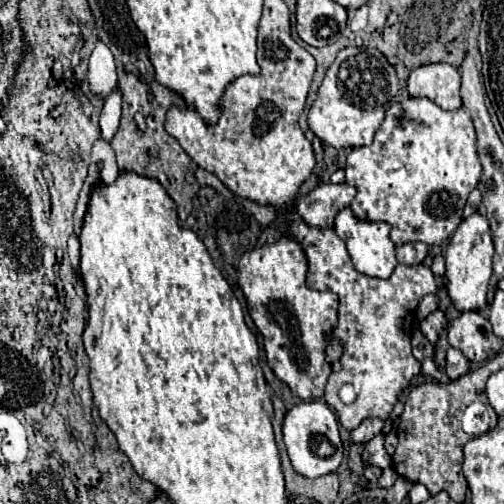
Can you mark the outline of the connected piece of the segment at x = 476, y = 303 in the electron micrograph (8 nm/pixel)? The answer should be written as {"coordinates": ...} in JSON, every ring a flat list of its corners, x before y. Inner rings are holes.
{"coordinates":[[475,213,457,227,457,231,451,235,447,251,445,251,447,293,457,311,463,313,463,311,485,309,489,277,491,277,491,257,493,257,493,239,491,239,491,231,489,231,489,221,485,219,485,215]]}

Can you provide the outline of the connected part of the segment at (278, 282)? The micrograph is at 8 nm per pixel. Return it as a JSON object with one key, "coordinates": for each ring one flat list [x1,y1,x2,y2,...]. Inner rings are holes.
{"coordinates":[[283,235,273,245,265,245,261,249,253,249,243,255,243,261,239,261,239,277,237,283,245,295,247,311,263,335,263,349,267,355,267,363,273,369,273,373,285,381,295,395,301,399,321,399,327,377,331,375,331,365,325,361,325,333,329,333,337,325,337,307,339,299,333,293,327,291,313,291,305,285,307,275,307,257,297,241]]}

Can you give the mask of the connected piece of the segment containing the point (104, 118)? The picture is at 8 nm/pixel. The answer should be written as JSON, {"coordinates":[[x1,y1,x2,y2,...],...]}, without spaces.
{"coordinates":[[115,89,113,95,109,95,109,99,105,101,103,111,101,111,99,127,101,127,103,139,107,139,107,141,113,139,113,135,117,133,117,127,119,127,119,117,121,117,121,93,119,93,119,89]]}

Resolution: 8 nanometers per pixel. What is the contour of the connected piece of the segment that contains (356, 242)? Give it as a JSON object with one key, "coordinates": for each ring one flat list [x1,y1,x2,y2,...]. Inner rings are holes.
{"coordinates":[[345,207,337,213,333,229,345,241,349,257,351,257,357,271,361,271,363,275,369,275,369,277,379,277,379,279,387,279,393,273,397,259,395,259,395,245,389,239,391,227,387,223,383,223,383,221,361,221,353,215,351,207]]}

